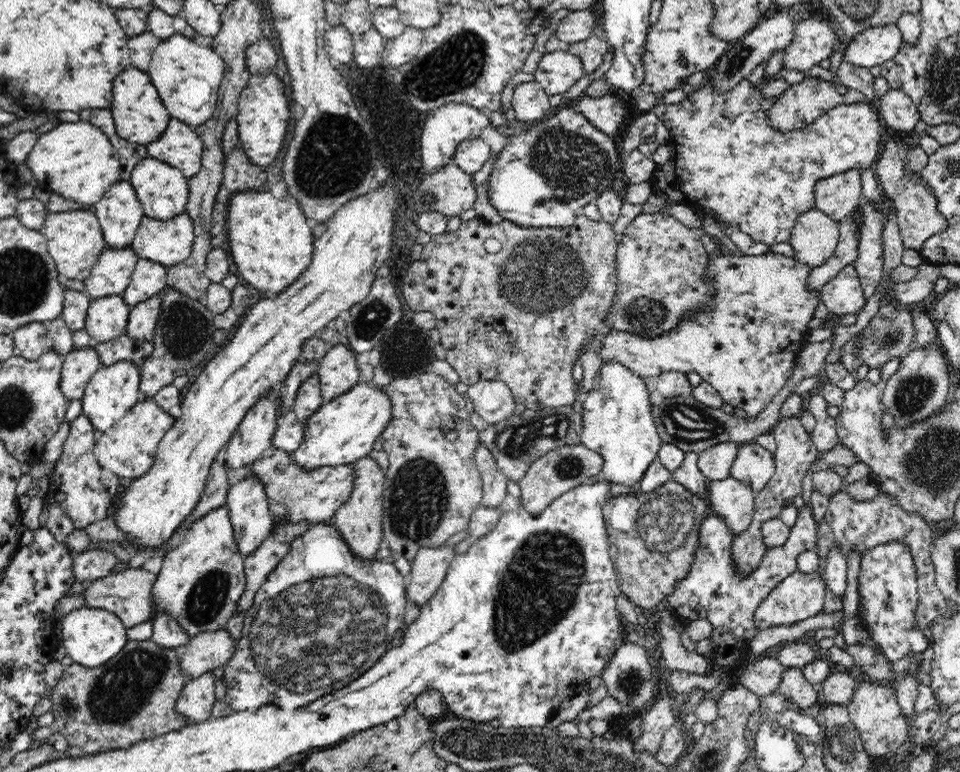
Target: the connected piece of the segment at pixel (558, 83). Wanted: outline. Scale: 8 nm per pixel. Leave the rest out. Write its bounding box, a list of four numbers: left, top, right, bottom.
[534,50,583,97]

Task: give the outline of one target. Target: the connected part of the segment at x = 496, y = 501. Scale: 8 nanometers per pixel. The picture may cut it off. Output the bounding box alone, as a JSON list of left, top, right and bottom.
[474,443,506,508]

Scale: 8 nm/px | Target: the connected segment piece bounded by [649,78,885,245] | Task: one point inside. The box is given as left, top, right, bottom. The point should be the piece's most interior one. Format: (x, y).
(724, 157)

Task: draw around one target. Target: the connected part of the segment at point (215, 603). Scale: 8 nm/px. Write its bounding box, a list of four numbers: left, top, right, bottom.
[152,507,247,639]

